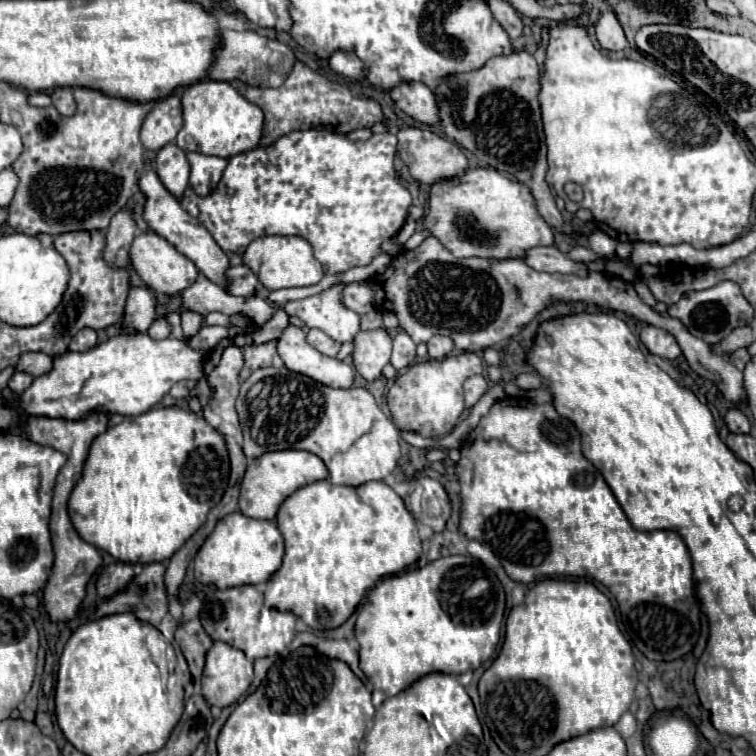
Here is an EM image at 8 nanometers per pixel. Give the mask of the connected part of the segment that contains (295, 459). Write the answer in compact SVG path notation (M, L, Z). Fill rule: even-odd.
M288 449L288 451L272 451L272 453L264 453L260 459L252 459L246 475L242 479L242 487L240 487L240 511L248 517L254 519L274 519L278 505L292 495L292 491L314 483L316 479L326 479L328 477L328 469L324 465L324 461L320 457L316 457L310 451L296 451L296 449Z

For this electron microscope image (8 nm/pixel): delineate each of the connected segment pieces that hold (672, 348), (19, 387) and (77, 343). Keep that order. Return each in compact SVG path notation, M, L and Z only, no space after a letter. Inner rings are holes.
M644 325L642 331L640 331L640 339L648 347L650 353L654 353L654 355L658 355L662 359L676 359L682 353L676 339L664 329Z
M14 373L12 377L10 377L10 381L8 381L8 387L14 391L14 393L22 393L22 391L26 391L28 387L30 387L30 383L32 383L32 375L28 375L28 373Z
M82 329L78 331L74 337L72 337L72 343L70 343L70 351L86 351L90 347L96 345L96 331L94 329Z

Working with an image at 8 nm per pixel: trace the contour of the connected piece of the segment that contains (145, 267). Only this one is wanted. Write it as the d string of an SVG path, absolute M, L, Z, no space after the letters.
M142 233L132 241L130 247L130 259L132 259L132 267L134 271L140 275L140 279L154 289L156 293L164 293L164 295L178 295L182 293L186 287L190 287L196 279L198 279L198 269L196 265L182 255L180 251L176 251L174 245L170 245L164 237L156 235L156 233Z

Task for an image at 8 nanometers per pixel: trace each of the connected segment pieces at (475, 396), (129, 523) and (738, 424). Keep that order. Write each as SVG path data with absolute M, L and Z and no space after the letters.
M474 375L468 377L464 383L464 397L466 397L466 407L470 409L486 391L488 391L488 379L484 375Z
M160 407L160 409L152 409L148 413L138 415L136 419L122 421L120 425L110 427L106 433L102 433L102 435L98 435L94 439L94 443L90 447L90 453L88 453L88 459L84 463L82 477L80 477L80 481L76 483L76 487L74 487L72 495L70 495L68 513L70 513L70 519L72 519L72 523L74 523L76 531L78 531L78 535L84 541L96 545L98 549L108 551L118 561L124 561L124 563L156 563L156 561L166 561L204 523L208 511L216 503L220 503L220 499L222 499L222 495L226 491L226 485L228 485L228 475L230 475L230 463L228 463L228 451L226 451L226 443L224 443L222 435L212 425L208 425L202 415L196 415L192 411L184 411L180 407Z
M732 407L726 413L724 421L726 421L726 425L728 425L728 429L732 433L750 433L750 421L748 421L748 417L740 409L736 409L736 407Z

